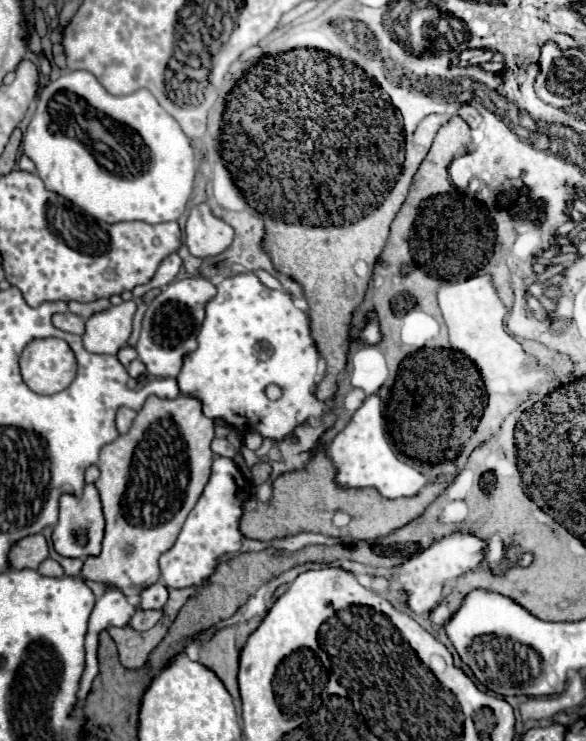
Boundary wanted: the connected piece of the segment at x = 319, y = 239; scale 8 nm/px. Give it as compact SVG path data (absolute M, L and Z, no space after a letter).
M432 114L424 118L414 136L406 140L406 160L402 166L402 176L394 184L388 198L382 202L380 208L376 208L372 214L364 216L358 222L344 224L344 226L302 226L302 224L286 224L276 220L266 220L266 238L264 238L264 250L270 254L272 264L278 272L284 272L298 280L304 286L306 300L310 304L310 330L316 340L316 346L320 354L326 358L326 376L316 388L316 396L322 402L334 400L336 388L338 388L338 376L346 370L346 356L350 348L350 322L352 312L360 306L364 300L368 282L372 278L374 264L384 250L390 224L400 210L402 202L406 200L412 176L416 174L420 162L426 158L432 140L436 136L436 130L448 120L448 116Z

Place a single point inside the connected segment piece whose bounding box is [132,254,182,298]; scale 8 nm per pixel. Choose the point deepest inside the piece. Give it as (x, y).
(169, 268)

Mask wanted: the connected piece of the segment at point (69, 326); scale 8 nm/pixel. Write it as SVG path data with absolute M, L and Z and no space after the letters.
M70 312L54 314L52 324L58 326L60 330L64 330L64 332L72 332L72 334L78 334L78 336L84 334L84 320L78 318L76 314L70 314Z

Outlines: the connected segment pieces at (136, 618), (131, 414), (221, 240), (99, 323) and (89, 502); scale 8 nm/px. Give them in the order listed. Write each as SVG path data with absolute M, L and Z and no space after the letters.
M138 610L138 612L132 616L130 626L132 626L134 630L144 632L144 630L150 630L160 618L162 618L162 610Z
M120 408L118 414L116 414L116 426L118 426L118 432L124 434L124 432L130 428L130 424L132 424L134 418L136 418L136 412L134 412L134 410L130 410L130 408Z
M198 204L192 208L184 232L184 242L190 254L196 258L210 258L222 254L234 238L232 226L216 218L208 204Z
M122 302L120 306L110 306L104 312L98 312L86 320L84 346L94 354L112 354L116 356L122 350L132 334L132 318L136 312L136 302Z
M86 484L82 496L62 494L60 496L60 516L52 530L52 544L54 550L64 558L88 558L98 556L102 548L106 520L102 514L102 504L98 498L98 490L94 484Z

